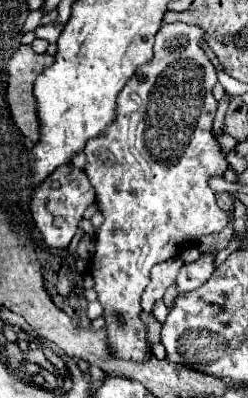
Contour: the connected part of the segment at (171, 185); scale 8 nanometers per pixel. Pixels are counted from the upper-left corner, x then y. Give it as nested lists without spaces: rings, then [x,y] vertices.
[[[172,22],[172,24],[162,24],[162,28],[158,30],[156,34],[156,44],[154,44],[154,58],[148,66],[142,66],[138,68],[138,72],[126,82],[126,86],[122,88],[122,92],[118,94],[118,118],[116,122],[110,124],[110,128],[106,128],[98,138],[92,138],[86,142],[86,148],[84,148],[84,154],[86,154],[86,176],[90,178],[90,184],[96,192],[96,206],[98,210],[104,214],[104,222],[102,226],[96,230],[96,250],[90,258],[90,276],[94,278],[94,292],[98,294],[98,302],[102,304],[104,308],[104,320],[106,320],[106,342],[108,342],[108,350],[110,350],[110,356],[114,358],[120,358],[120,360],[132,360],[132,362],[146,362],[150,360],[154,354],[152,354],[152,346],[148,342],[148,336],[146,336],[146,324],[142,322],[140,318],[140,294],[144,292],[144,288],[148,286],[150,282],[150,270],[154,264],[158,262],[164,262],[164,260],[170,260],[170,258],[176,258],[186,246],[192,246],[200,236],[206,236],[206,234],[214,234],[214,232],[220,232],[228,226],[228,216],[224,214],[222,208],[218,208],[216,204],[216,194],[214,190],[210,188],[208,180],[212,176],[224,176],[224,170],[230,166],[228,160],[226,160],[226,154],[222,152],[220,144],[216,142],[216,138],[212,136],[212,120],[214,120],[214,114],[216,114],[216,106],[218,102],[214,100],[212,96],[212,88],[214,84],[218,82],[216,78],[216,68],[214,64],[210,62],[210,58],[206,56],[206,52],[202,50],[202,42],[204,40],[204,30],[200,26],[192,26],[192,24],[184,24],[184,22]]]

